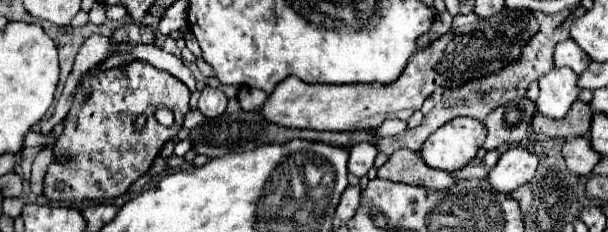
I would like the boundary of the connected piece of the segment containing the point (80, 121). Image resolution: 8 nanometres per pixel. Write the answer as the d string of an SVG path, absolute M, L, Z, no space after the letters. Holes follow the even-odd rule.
M144 61L128 63L124 73L120 73L120 69L92 69L76 91L74 105L64 119L64 133L54 143L56 159L48 167L44 195L52 201L76 203L122 195L134 181L146 175L162 145L178 135L182 119L190 111L188 99L190 91L184 89L176 77L168 77L168 73L152 69L152 65ZM158 105L174 113L176 123L172 127L160 125L154 117ZM138 115L146 115L146 123L140 131L134 127ZM58 183L64 183L64 189L56 189Z

